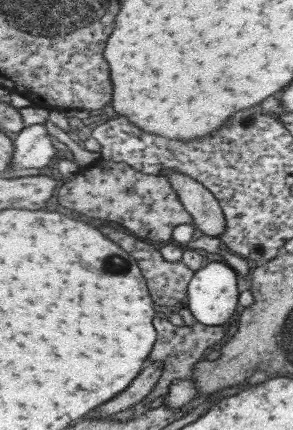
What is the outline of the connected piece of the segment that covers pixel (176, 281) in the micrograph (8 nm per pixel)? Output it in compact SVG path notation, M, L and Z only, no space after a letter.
M102 225L99 226L99 228L101 228L103 234L107 234L111 240L119 242L119 246L123 246L125 250L131 250L131 254L135 254L134 257L138 259L139 267L142 268L142 273L148 282L150 293L156 304L173 308L173 306L177 306L177 304L182 304L183 300L187 300L188 302L188 286L196 271L191 267L187 267L182 261L169 262L169 260L165 260L160 246L144 238L131 236L127 231L121 231L121 229L113 227L113 225Z

